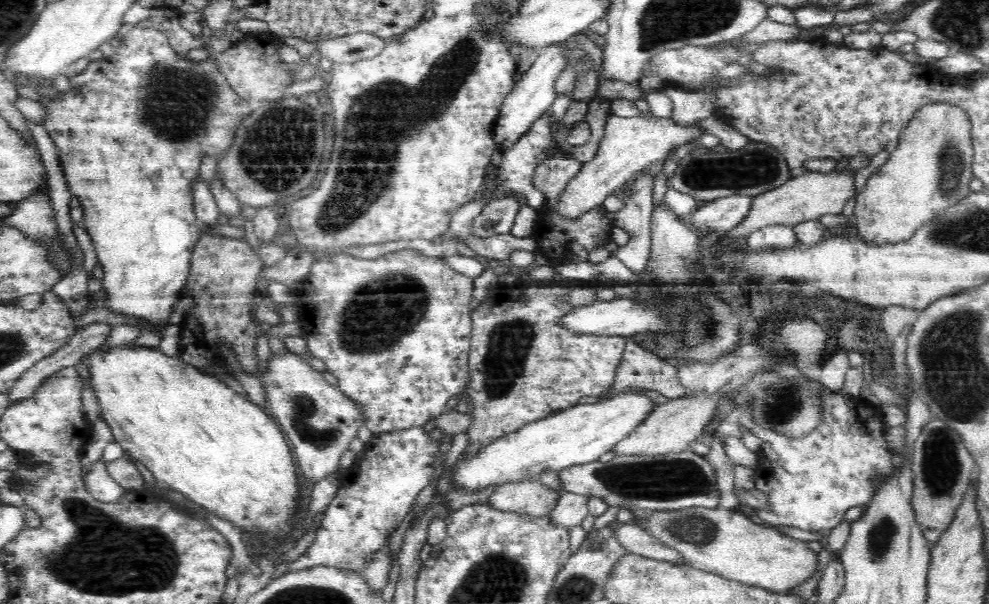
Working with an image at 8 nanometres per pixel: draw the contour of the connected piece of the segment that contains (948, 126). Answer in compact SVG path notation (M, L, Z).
M950 102L926 104L911 114L911 120L900 133L888 161L869 176L862 194L856 200L854 223L858 234L870 243L904 241L920 225L951 206L958 205L970 193L973 170L972 124L963 106Z

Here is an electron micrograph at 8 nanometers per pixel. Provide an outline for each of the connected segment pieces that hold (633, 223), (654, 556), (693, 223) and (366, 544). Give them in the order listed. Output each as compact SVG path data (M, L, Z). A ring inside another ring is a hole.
M642 168L632 179L630 200L625 203L624 208L619 212L608 214L610 228L622 227L626 232L630 233L628 244L619 246L611 256L618 258L620 262L623 262L636 274L642 274L644 268L647 268L651 253L651 218L655 210L654 200L652 200L653 181L649 172L647 172L647 168Z
M611 522L612 527L616 529L618 542L629 550L629 554L637 554L652 560L662 560L663 562L678 563L686 566L686 558L678 553L678 550L664 545L654 538L647 530L640 526L632 524L615 524Z
M736 194L732 197L701 203L700 207L685 219L687 224L702 234L726 234L731 231L752 208L750 196Z
M422 426L373 434L357 454L352 467L339 471L339 488L324 511L314 542L286 572L318 566L361 571L366 560L387 544L388 536L402 524L418 494L430 484L439 444L440 441L431 439Z

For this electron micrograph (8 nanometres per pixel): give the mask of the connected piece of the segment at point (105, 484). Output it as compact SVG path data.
M102 458L91 464L86 476L82 480L87 491L96 499L102 501L116 501L126 491L121 484L118 484L106 469L106 463Z

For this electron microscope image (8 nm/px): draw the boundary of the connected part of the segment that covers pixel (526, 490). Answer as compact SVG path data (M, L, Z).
M540 480L510 482L496 488L488 504L502 512L529 513L530 516L549 516L561 499Z

